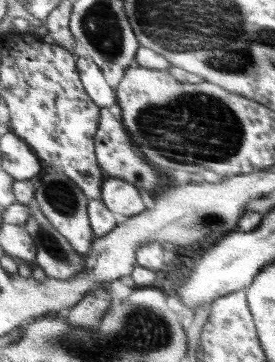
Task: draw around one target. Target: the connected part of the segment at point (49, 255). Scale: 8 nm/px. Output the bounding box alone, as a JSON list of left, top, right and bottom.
[24,202,87,281]

